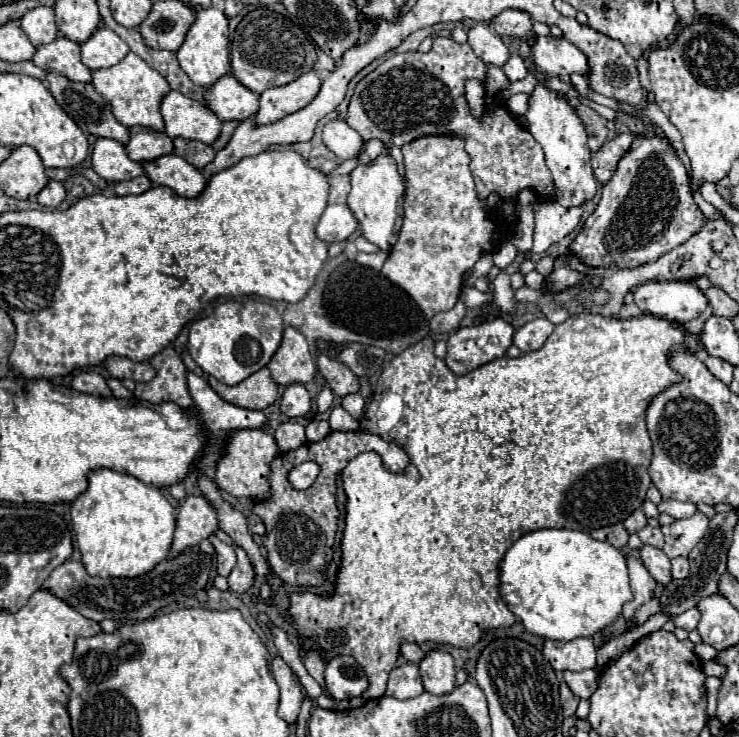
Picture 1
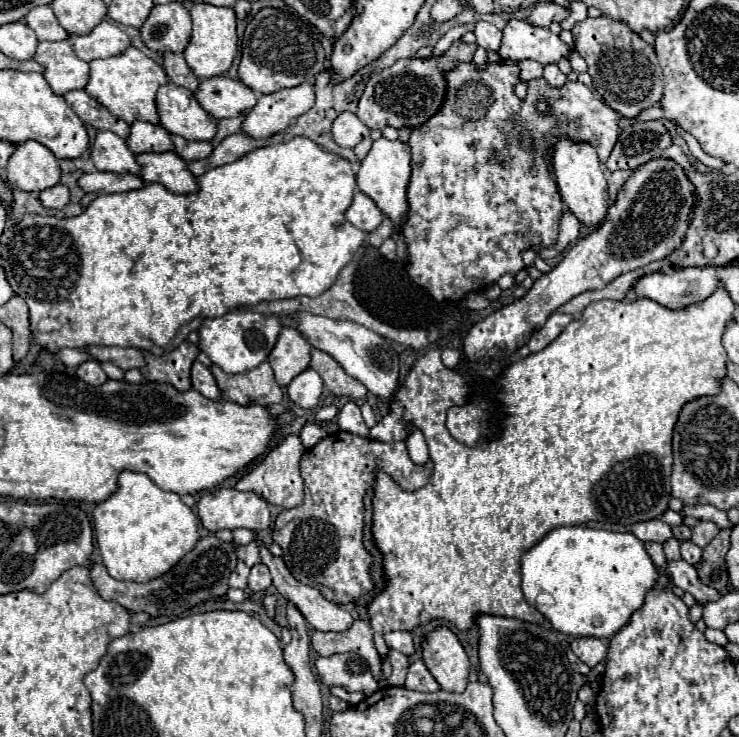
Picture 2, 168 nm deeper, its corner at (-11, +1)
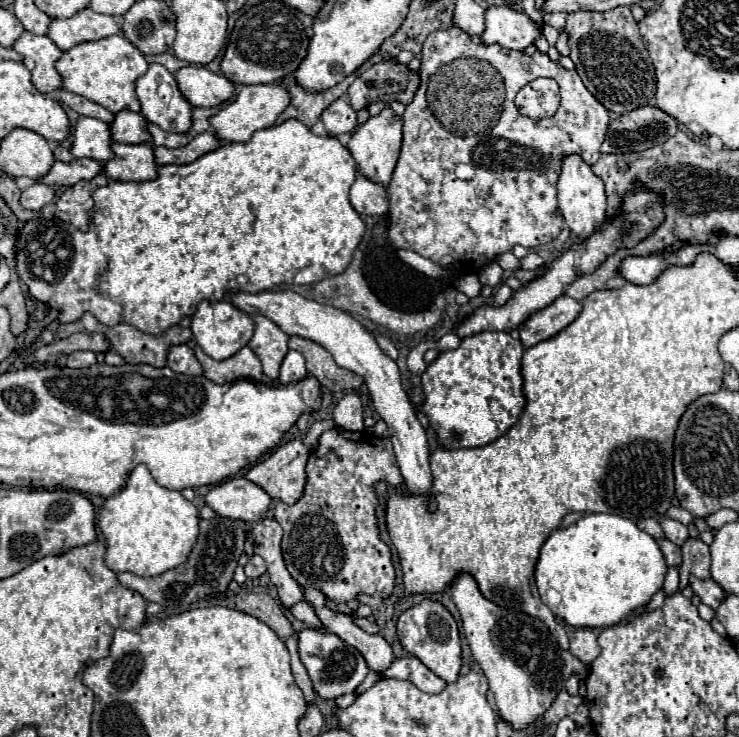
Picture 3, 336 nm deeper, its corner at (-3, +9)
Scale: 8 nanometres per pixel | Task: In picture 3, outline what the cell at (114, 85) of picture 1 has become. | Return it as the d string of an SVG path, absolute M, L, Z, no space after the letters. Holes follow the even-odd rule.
M112 35L112 37L80 43L64 51L62 57L56 61L56 71L62 77L62 89L82 95L106 107L112 113L118 113L122 109L134 113L140 111L140 101L136 97L134 83L138 77L146 73L146 69L148 69L146 57L124 35Z

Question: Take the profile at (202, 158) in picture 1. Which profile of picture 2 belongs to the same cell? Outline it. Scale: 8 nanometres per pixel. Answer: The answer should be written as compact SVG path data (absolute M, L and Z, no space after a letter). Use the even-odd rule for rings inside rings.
M180 135L172 137L174 141L174 151L184 159L184 161L196 161L196 159L208 159L208 155L212 155L214 147L208 141L186 141Z

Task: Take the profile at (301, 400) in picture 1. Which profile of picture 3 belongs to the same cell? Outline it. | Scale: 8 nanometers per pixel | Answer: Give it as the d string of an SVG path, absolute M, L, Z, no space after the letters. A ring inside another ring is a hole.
M288 351L282 367L280 367L280 383L288 385L288 383L296 383L300 379L306 377L306 365L304 365L304 357L298 351Z

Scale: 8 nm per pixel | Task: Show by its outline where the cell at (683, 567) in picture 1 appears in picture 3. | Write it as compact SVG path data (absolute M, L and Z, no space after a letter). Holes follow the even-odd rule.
M660 517L660 525L662 525L662 529L664 529L666 539L670 539L672 543L682 545L682 543L688 539L688 527L682 525L680 521L670 519L670 517Z

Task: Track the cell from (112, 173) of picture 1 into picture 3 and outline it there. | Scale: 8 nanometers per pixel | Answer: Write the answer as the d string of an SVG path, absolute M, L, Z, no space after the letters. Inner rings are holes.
M80 117L74 127L74 141L70 151L74 157L88 157L104 163L114 157L110 143L110 129L104 121L94 117Z

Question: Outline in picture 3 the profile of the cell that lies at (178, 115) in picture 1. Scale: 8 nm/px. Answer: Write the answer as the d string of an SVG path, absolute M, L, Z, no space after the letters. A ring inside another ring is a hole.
M150 63L148 71L136 79L136 95L140 101L140 115L158 125L162 131L176 131L176 133L186 133L192 125L192 105L182 97L182 93L178 91L176 79L172 73L168 73L166 67L158 65L158 63Z

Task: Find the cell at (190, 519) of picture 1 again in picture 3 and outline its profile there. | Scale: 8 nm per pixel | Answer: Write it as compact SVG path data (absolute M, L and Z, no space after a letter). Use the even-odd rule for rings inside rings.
M244 477L226 479L212 487L204 499L218 515L248 523L260 521L272 503L272 497L262 487Z

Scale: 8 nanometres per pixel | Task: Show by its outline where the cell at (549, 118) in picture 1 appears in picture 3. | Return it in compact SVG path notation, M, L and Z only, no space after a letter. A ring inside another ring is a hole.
M568 155L562 161L562 173L558 179L558 205L568 229L580 239L592 237L606 221L604 183L592 173L590 165L586 165L580 155Z

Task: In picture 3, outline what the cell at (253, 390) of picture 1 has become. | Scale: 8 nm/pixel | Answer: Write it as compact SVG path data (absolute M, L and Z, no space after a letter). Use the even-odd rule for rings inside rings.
M196 347L194 353L204 369L204 375L218 385L232 383L236 379L262 381L260 359L254 355L254 351L250 347L242 347L236 355L224 359L224 361L216 361L216 359L208 357L200 347Z

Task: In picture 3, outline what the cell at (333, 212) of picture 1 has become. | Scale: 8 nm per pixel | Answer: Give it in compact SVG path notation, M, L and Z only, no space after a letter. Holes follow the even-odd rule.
M358 175L350 189L350 203L362 215L384 215L388 211L388 193L380 183Z

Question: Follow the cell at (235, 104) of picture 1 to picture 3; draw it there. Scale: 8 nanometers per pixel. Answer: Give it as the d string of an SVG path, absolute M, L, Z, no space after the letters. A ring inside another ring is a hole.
M186 65L174 73L180 93L192 107L216 107L234 95L234 85L202 65Z

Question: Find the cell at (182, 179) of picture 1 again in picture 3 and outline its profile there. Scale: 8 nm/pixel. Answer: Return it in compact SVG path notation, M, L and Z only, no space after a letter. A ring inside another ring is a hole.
M112 143L114 157L104 163L104 173L114 181L150 181L156 177L154 149L148 143Z

